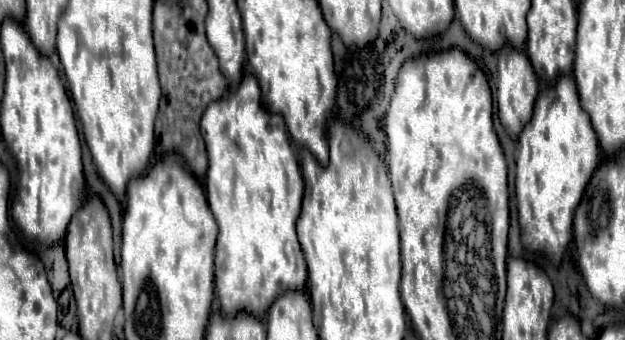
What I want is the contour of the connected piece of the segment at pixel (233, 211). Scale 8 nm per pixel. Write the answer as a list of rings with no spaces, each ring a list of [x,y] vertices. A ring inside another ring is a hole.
[[[246,73],[238,89],[228,97],[208,105],[208,111],[200,123],[210,167],[206,175],[208,205],[218,223],[218,243],[216,243],[216,289],[220,299],[220,309],[224,315],[234,315],[240,309],[262,317],[272,301],[286,291],[306,287],[306,261],[302,247],[296,237],[296,219],[300,215],[300,203],[304,193],[304,181],[292,151],[288,129],[284,127],[284,117],[280,113],[270,113],[262,105],[260,85],[254,75]]]

